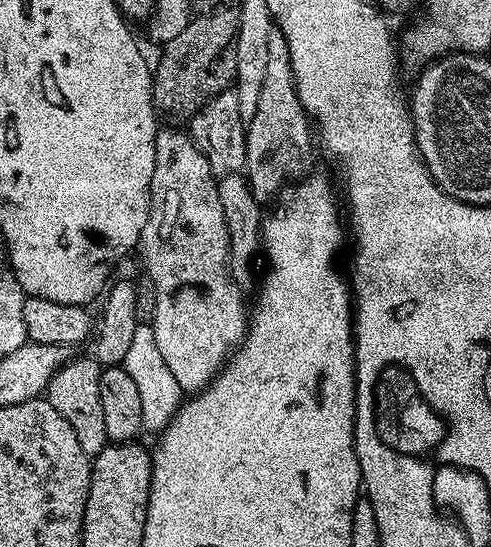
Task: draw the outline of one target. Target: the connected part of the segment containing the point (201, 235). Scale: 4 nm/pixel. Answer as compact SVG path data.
M161 129L156 135L156 167L154 176L150 184L150 204L148 205L148 219L146 228L142 228L138 254L144 257L143 273L154 280L154 291L157 292L157 307L154 311L154 318L150 325L153 328L155 343L158 346L158 352L162 352L162 357L170 368L171 375L177 380L184 392L199 392L206 386L211 386L212 381L216 379L224 363L228 361L230 355L244 341L246 333L246 302L242 288L234 280L232 269L228 267L228 233L226 232L226 216L222 216L222 203L218 200L218 188L216 187L217 179L214 177L212 170L209 168L206 156L196 145L192 143L191 137L180 130Z

